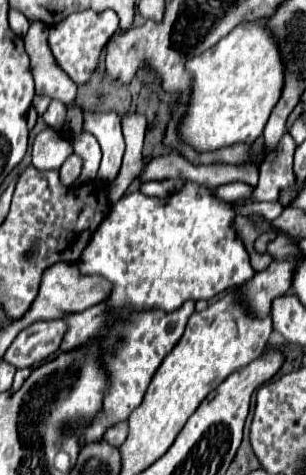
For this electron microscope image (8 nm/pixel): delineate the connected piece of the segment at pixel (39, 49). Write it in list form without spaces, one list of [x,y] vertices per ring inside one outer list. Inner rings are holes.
[[[30,23],[24,43],[32,59],[36,93],[48,95],[62,103],[72,103],[76,97],[76,83],[56,63],[48,45],[48,27],[44,27],[44,23]]]

